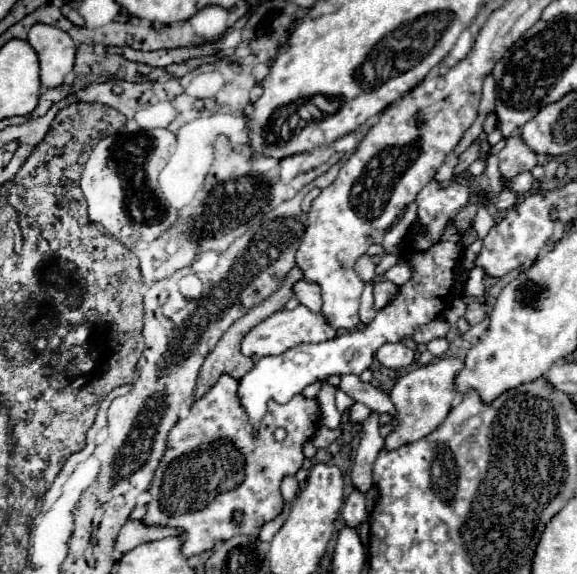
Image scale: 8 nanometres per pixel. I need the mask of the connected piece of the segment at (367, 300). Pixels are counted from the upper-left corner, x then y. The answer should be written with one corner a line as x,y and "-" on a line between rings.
373,281
365,283
365,289
363,289
363,295
361,295
359,317
361,317
363,325
369,325
375,319
375,313
377,313
377,309
373,307
373,285
375,285

